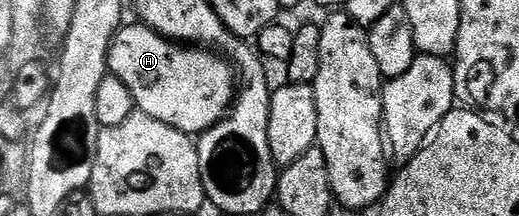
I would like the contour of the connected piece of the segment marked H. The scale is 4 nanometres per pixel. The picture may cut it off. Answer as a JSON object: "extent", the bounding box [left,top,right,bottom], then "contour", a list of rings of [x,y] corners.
{"extent":[108,21,236,137],"contour":[[[134,21],[134,24],[123,25],[110,46],[108,53],[109,74],[120,77],[124,85],[128,85],[134,98],[134,106],[148,117],[156,117],[156,121],[164,121],[164,125],[172,125],[172,129],[180,129],[184,134],[197,137],[202,132],[214,127],[226,118],[236,98],[236,72],[221,54],[198,45],[183,45],[173,39],[165,39],[151,27]]]}

